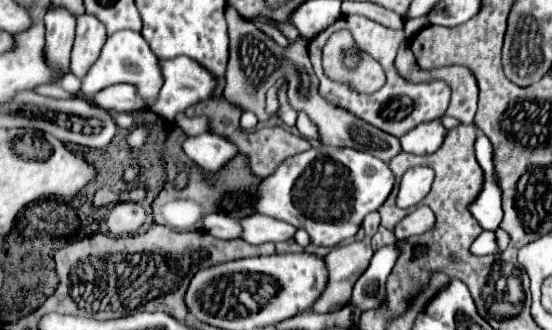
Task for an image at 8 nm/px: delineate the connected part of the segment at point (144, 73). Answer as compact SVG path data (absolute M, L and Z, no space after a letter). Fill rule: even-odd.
M125 29L125 31L117 31L117 33L109 35L99 59L93 63L93 67L83 77L81 93L85 97L91 97L91 95L95 95L95 91L101 91L103 87L109 87L111 83L137 85L139 93L149 103L149 107L153 107L153 103L157 101L159 91L161 91L161 83L163 83L163 77L159 75L159 59L153 55L153 51L149 49L149 45L141 37L141 33Z

